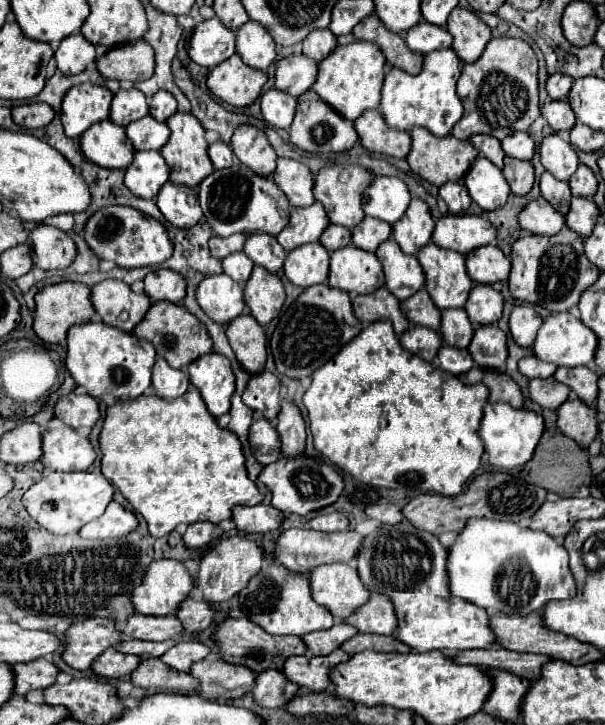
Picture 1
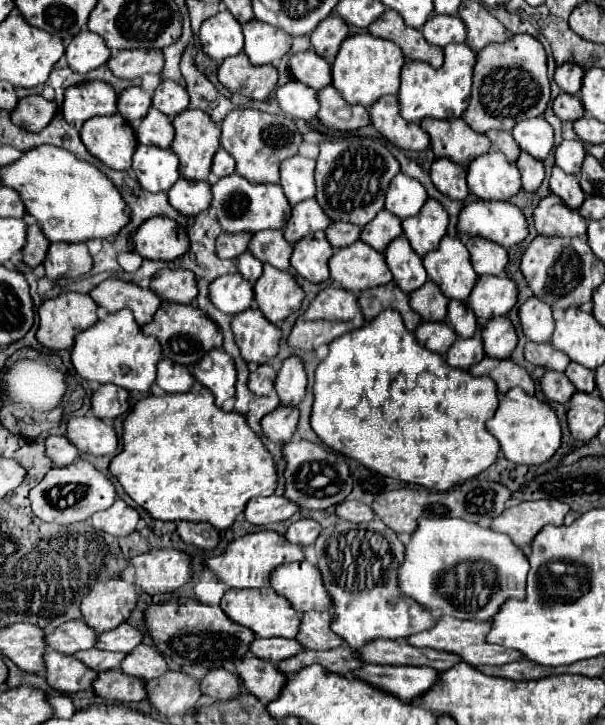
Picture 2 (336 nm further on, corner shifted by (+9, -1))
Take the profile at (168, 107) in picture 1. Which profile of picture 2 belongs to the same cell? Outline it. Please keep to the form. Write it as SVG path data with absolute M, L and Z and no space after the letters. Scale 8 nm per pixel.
M162 80L160 86L154 90L154 98L152 98L152 106L160 112L164 112L166 116L174 118L180 112L186 110L188 106L188 92L184 86L176 84L174 80Z

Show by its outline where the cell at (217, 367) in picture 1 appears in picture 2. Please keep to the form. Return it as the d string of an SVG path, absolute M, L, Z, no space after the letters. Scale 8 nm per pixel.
M210 350L204 354L204 358L192 366L194 378L210 388L216 396L216 406L222 406L224 400L234 396L234 386L236 386L236 366L230 354L224 350Z

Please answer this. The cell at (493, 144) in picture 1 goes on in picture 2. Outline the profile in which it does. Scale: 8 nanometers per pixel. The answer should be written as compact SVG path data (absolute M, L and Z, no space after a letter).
M488 130L486 136L492 140L494 148L498 148L500 152L506 154L506 158L510 162L516 162L518 160L518 156L520 156L522 150L520 150L520 146L516 144L516 140L512 138L510 132L504 132L504 130Z

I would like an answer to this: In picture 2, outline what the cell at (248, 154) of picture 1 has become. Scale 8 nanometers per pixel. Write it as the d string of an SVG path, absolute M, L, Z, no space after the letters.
M254 108L232 110L222 122L222 148L236 160L236 172L252 184L278 184L280 164L298 154L302 134L292 118L284 114L268 114Z

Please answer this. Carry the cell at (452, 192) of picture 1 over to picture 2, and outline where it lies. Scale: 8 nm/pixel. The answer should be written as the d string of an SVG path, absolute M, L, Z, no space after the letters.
M438 158L432 164L430 170L434 186L454 198L454 200L464 200L468 196L468 186L466 186L466 168L456 166L456 162L450 162L448 158Z

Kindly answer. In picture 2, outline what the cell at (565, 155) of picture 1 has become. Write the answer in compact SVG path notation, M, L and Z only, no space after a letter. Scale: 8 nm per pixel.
M564 140L556 148L556 166L560 166L568 174L578 174L584 158L586 158L586 150L580 140Z

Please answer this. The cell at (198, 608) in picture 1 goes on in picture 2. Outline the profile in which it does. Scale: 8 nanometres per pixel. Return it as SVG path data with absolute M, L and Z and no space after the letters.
M120 624L108 632L98 634L96 638L96 648L100 650L108 650L108 652L132 652L138 644L142 642L142 634L130 626L130 624Z

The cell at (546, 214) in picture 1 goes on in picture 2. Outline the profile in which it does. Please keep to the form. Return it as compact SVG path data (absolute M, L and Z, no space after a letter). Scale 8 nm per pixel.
M546 196L534 210L534 224L542 236L586 236L588 222L568 208L560 196Z

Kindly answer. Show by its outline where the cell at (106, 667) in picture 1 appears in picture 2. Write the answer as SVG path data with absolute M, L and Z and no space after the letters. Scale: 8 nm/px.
M54 650L44 652L44 664L48 686L64 694L88 690L96 678L96 672L88 670L88 666L84 666L80 660L66 654L56 654Z

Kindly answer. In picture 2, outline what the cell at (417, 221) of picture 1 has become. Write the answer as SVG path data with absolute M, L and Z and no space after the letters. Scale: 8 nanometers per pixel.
M428 198L424 208L420 210L420 214L404 220L402 226L404 226L404 236L410 240L410 246L420 256L424 256L430 250L436 250L442 236L446 234L448 212L444 210L444 206L438 200Z

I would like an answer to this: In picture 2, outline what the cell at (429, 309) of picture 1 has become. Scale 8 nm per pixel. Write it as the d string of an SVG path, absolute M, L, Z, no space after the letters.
M428 280L424 286L410 294L410 306L422 316L422 320L440 322L446 318L448 298L432 280Z

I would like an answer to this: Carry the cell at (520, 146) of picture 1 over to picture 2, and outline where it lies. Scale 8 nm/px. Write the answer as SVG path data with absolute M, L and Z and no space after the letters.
M542 116L518 122L512 130L512 136L522 150L538 160L546 160L554 146L554 130Z

